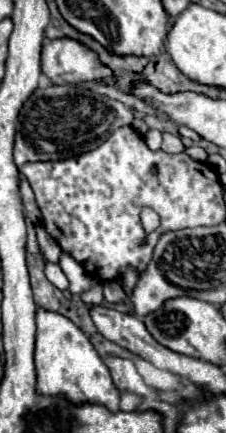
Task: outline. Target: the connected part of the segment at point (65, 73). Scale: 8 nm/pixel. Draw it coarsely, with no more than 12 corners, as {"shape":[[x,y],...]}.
{"shape":[[77,40],[43,46],[53,84],[111,82],[111,70]]}

